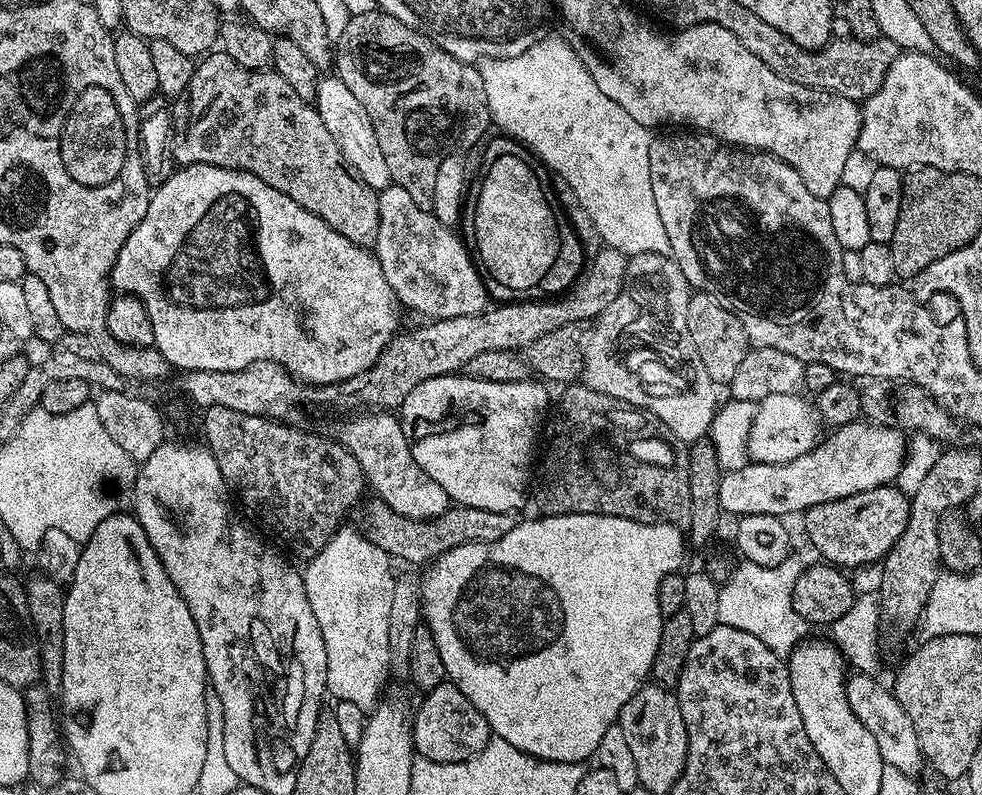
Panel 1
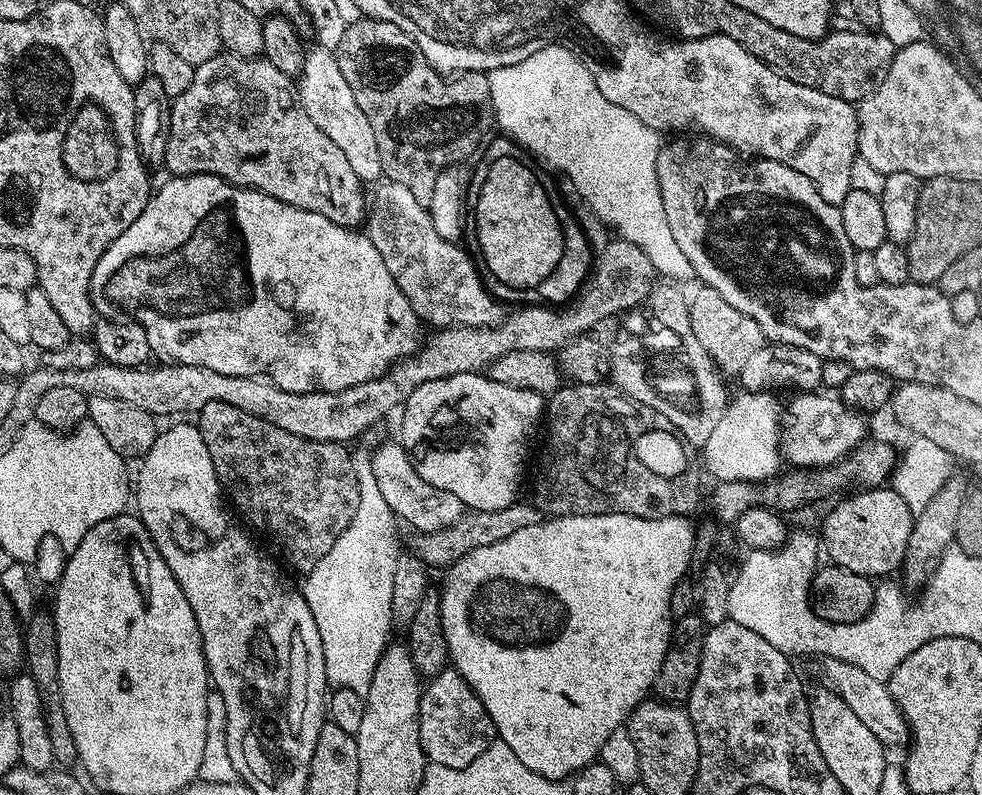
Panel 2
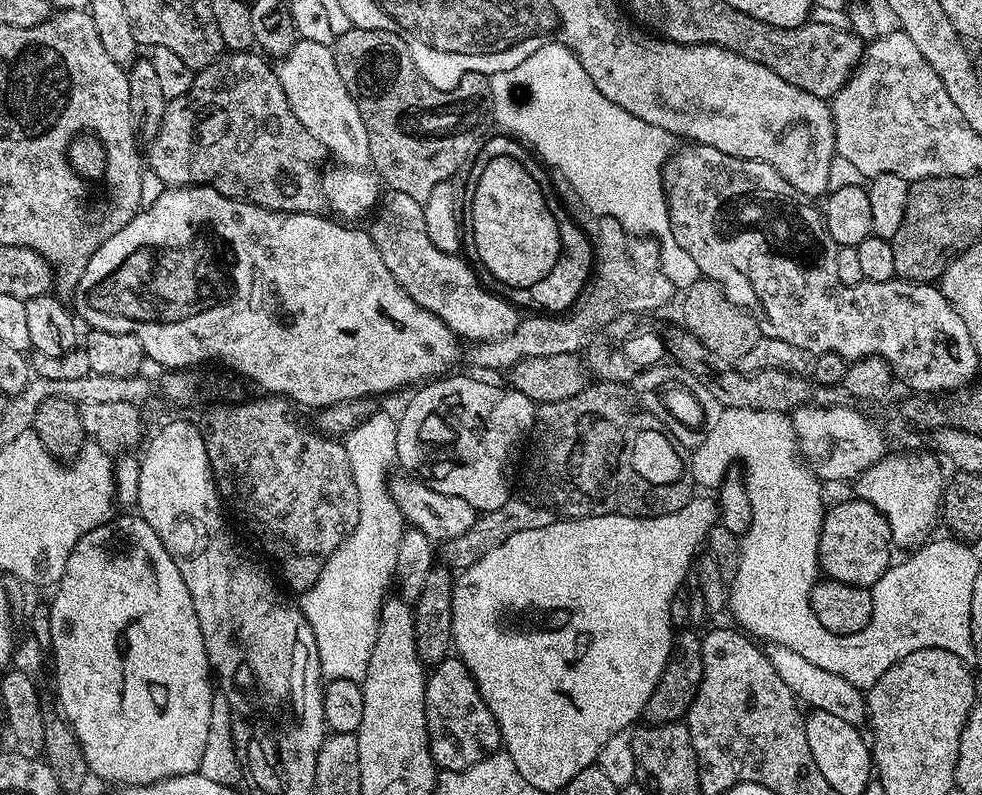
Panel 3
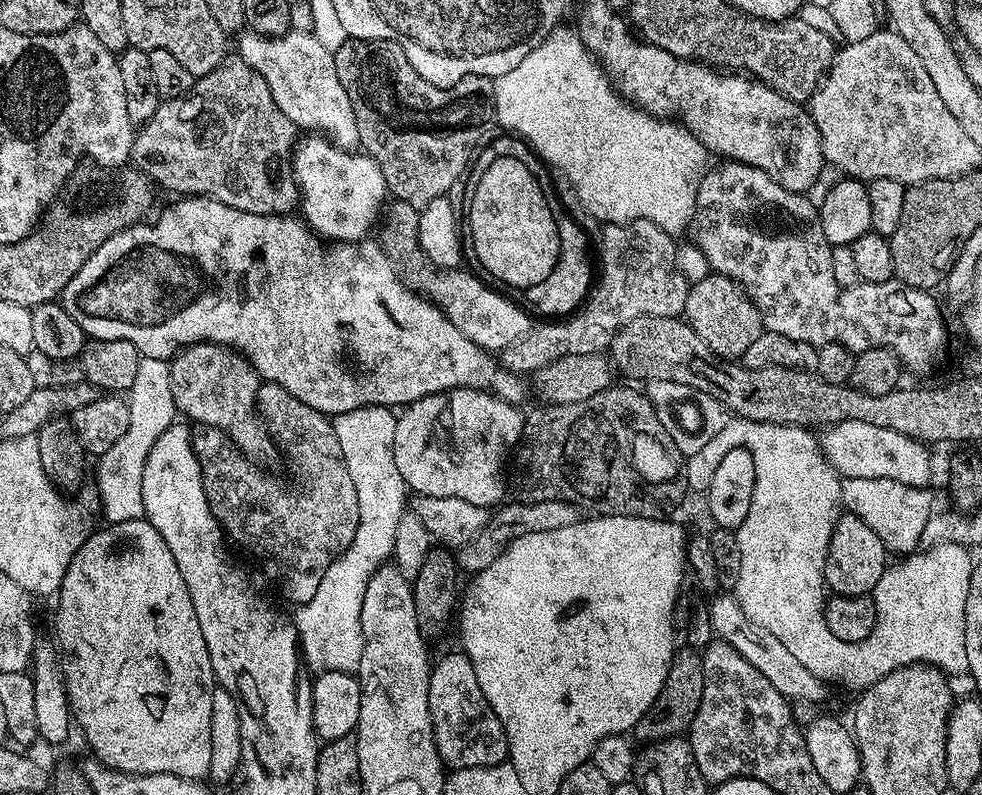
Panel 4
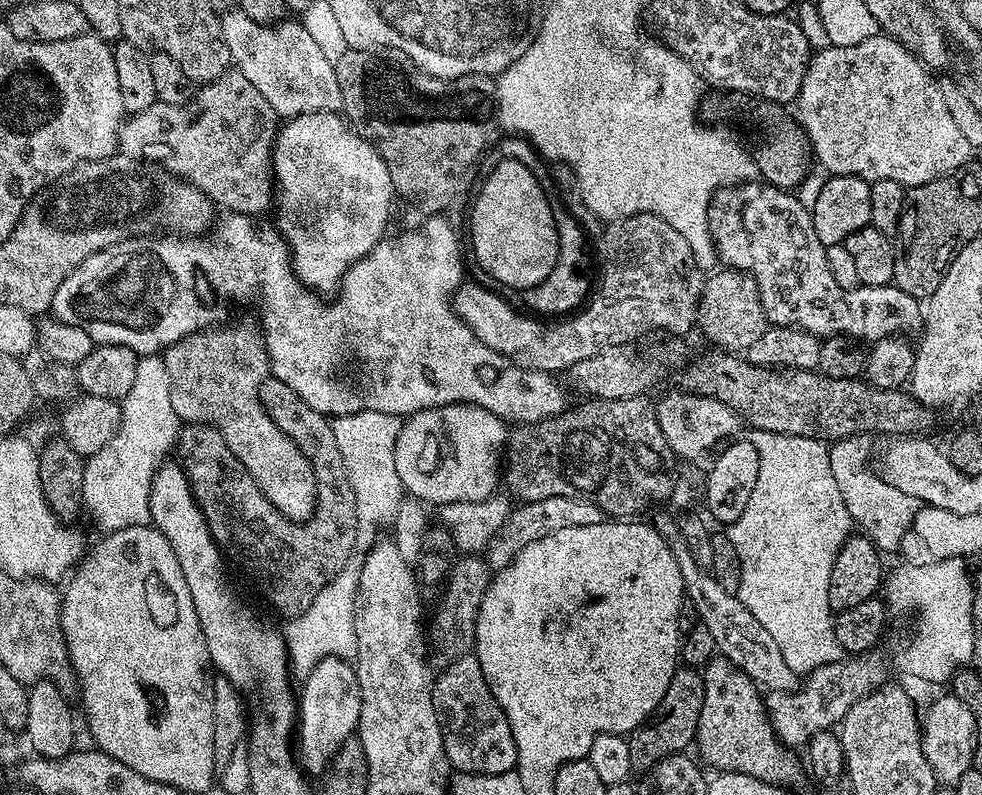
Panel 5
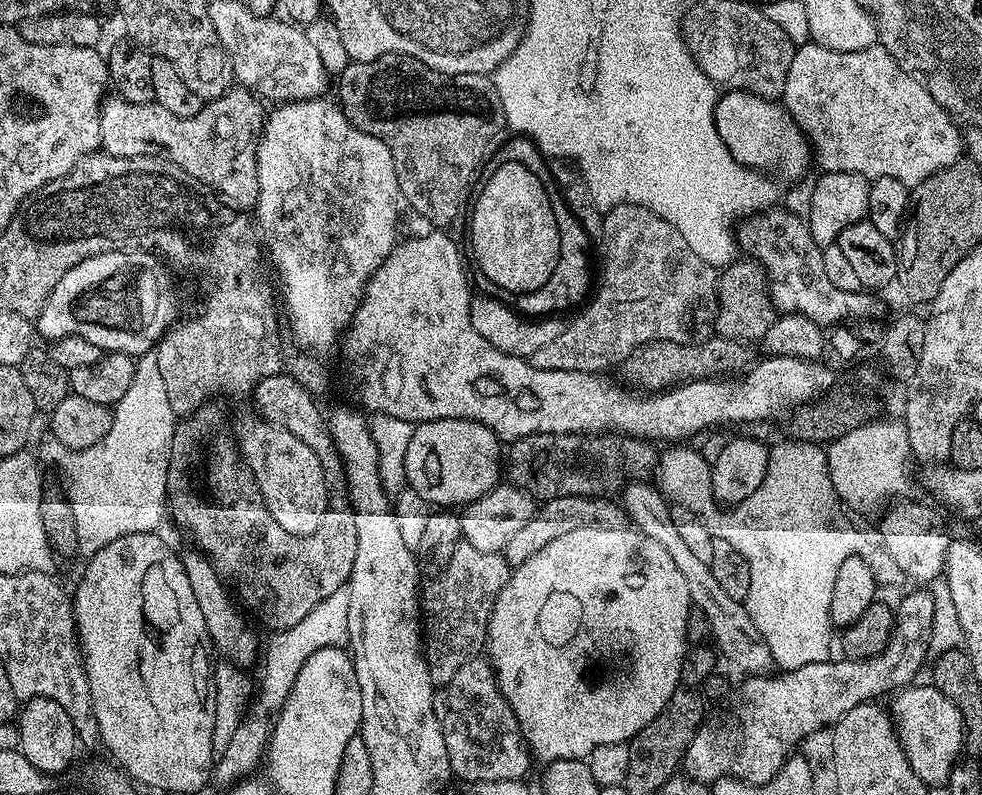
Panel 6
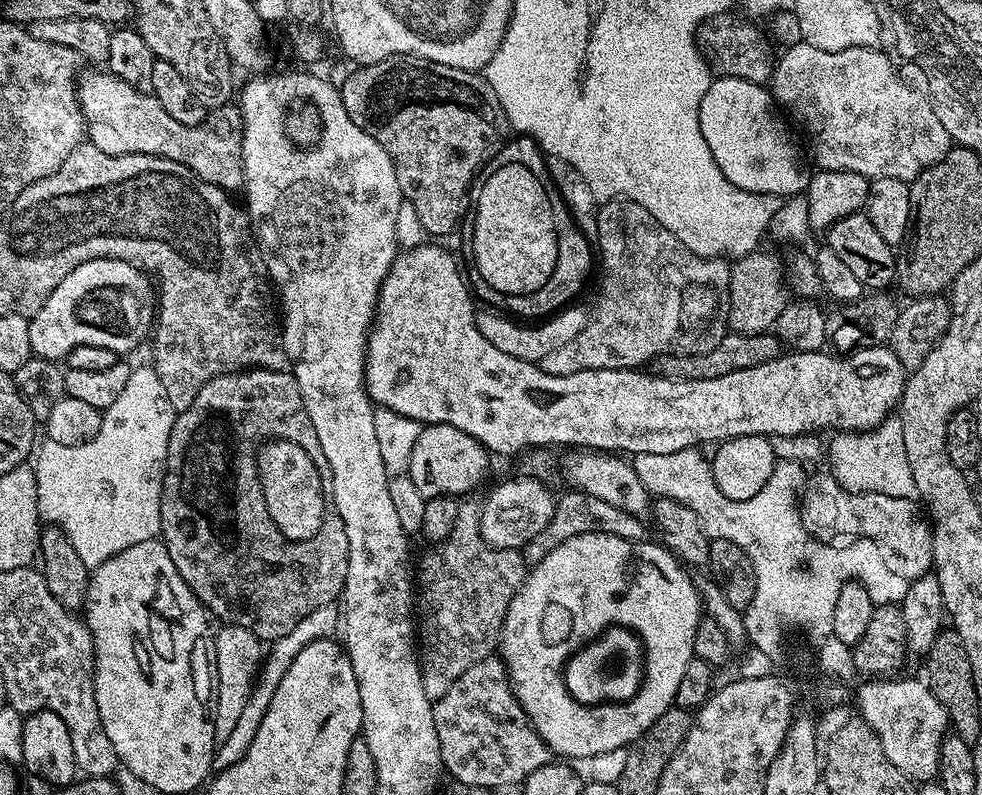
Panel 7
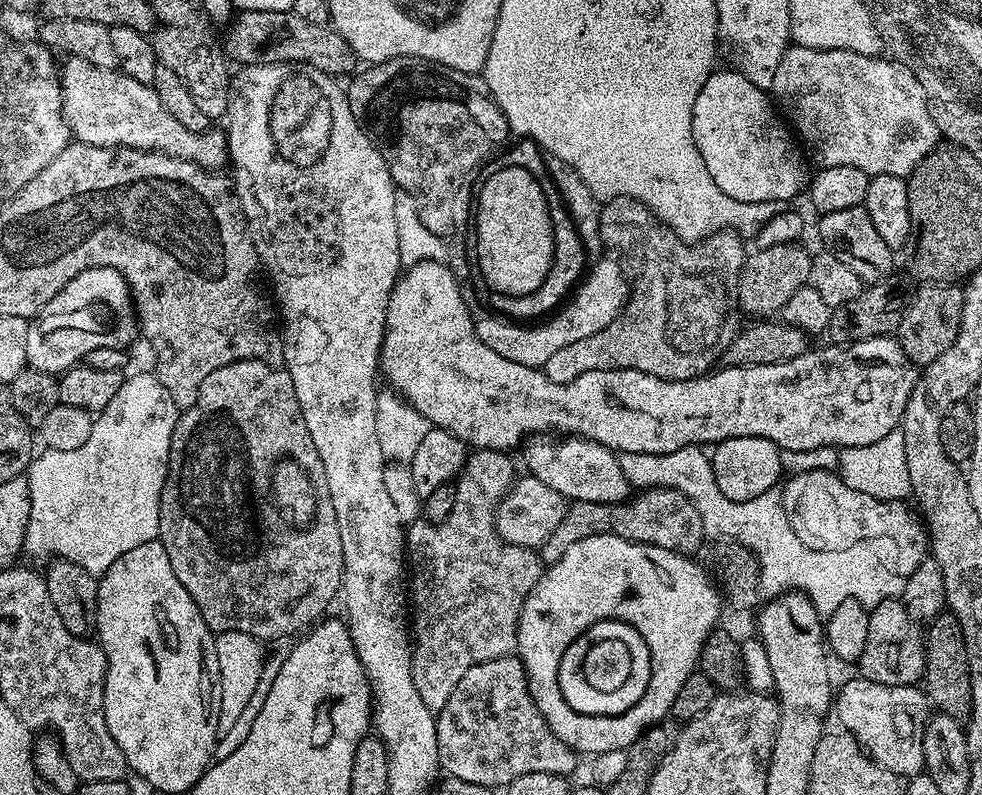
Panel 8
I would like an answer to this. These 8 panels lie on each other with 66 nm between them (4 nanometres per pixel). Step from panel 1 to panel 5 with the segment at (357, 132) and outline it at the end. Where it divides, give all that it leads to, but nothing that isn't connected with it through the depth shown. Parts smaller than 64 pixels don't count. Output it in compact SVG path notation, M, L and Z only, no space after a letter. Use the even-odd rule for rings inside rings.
M239 10L220 16L224 46L230 50L235 71L241 72L270 102L277 117L291 118L311 112L331 112L341 107L335 63L300 24L259 24Z

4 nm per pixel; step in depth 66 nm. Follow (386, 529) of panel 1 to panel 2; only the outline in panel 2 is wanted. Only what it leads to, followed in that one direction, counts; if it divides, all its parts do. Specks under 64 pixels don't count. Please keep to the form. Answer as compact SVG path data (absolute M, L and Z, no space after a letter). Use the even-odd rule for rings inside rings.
M517 502L502 510L465 511L454 526L446 526L446 530L434 530L415 537L414 555L428 565L429 569L447 570L454 562L461 560L470 550L478 550L478 546L490 546L494 542L502 542L502 538L510 538L517 530L526 530L526 526L534 526L542 519L542 513L531 502Z

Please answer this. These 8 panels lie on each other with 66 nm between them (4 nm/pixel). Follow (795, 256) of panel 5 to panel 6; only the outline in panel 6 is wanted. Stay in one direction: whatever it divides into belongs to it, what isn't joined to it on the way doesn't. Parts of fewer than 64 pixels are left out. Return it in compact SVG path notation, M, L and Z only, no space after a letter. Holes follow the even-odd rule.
M784 206L768 209L767 212L757 212L755 216L745 219L738 228L738 244L744 248L749 257L764 267L768 276L768 293L772 295L772 304L780 314L802 314L821 326L835 326L845 322L872 322L875 316L884 312L884 304L879 300L879 295L868 290L851 292L838 290L830 277L826 275L826 262L824 249L820 248L810 234L807 223Z

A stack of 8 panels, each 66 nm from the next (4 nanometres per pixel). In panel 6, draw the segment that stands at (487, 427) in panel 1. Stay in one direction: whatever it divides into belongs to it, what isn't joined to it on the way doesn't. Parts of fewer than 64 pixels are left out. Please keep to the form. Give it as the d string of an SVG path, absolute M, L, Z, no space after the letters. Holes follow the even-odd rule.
M442 418L441 420L427 420L425 424L415 425L412 429L412 437L410 444L406 446L406 456L404 458L404 465L406 466L406 474L404 479L407 487L413 488L415 492L422 497L423 500L428 501L432 506L456 506L452 504L460 504L459 506L467 506L472 501L482 498L489 492L491 488L496 487L502 480L502 441L495 436L490 429L482 426L473 420L463 420L462 418Z

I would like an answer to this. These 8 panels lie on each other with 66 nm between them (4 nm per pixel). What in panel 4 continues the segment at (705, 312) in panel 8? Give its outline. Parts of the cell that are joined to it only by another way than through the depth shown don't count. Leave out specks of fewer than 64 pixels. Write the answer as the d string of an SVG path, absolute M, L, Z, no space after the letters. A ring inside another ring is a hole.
M631 220L629 224L605 223L599 229L599 236L598 275L595 277L584 303L567 318L556 318L551 322L537 323L532 331L526 333L518 342L506 346L498 356L506 371L517 374L525 374L524 372L534 374L542 366L546 366L558 358L566 358L570 354L603 353L609 347L614 334L634 318L643 315L679 317L683 313L690 281L681 274L680 268L676 265L678 245L671 234L654 226L654 222L649 220Z

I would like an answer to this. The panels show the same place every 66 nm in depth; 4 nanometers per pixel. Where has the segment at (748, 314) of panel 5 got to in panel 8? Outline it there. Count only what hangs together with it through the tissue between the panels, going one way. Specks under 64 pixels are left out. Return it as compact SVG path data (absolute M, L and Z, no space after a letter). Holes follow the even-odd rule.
M800 242L757 247L752 256L745 259L740 277L736 298L741 313L749 312L752 318L772 318L783 313L786 302L790 302L794 290L805 287L812 278L811 251L807 252Z

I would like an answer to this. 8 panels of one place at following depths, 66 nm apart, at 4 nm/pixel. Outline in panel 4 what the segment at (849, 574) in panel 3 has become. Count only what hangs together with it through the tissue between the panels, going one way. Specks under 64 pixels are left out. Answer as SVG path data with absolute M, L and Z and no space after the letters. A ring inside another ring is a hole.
M851 514L841 515L833 526L829 540L824 566L825 585L837 596L867 596L875 593L889 560L890 553L884 547L882 538L862 518Z

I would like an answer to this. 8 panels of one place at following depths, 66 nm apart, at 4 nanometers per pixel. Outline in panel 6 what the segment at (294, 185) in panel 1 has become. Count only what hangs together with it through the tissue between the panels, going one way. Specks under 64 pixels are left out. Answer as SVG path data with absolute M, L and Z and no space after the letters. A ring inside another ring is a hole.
M243 86L229 87L218 98L204 103L198 114L190 118L170 114L166 106L155 102L135 104L108 98L100 106L100 148L107 155L122 158L161 156L182 166L186 174L212 189L232 208L252 210L258 190L256 141L266 119L263 106L256 93Z

